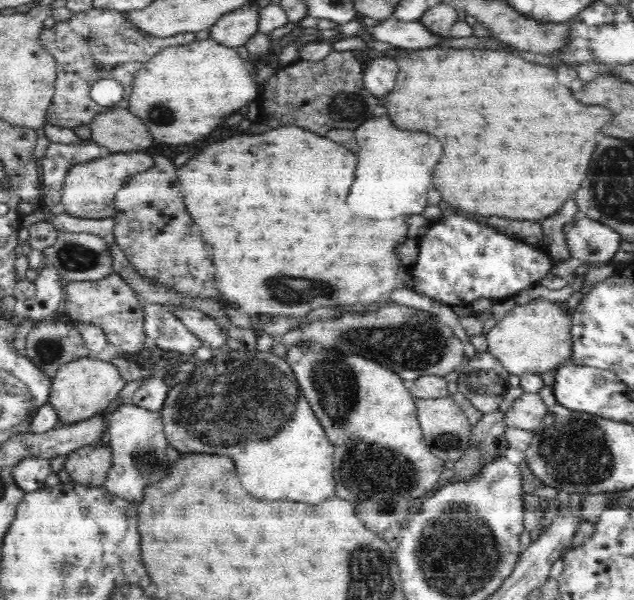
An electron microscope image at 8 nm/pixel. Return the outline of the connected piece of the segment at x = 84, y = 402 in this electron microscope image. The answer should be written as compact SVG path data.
M82 357L63 364L57 370L52 379L48 403L56 409L59 424L76 424L102 414L108 404L120 394L126 383L111 362Z

